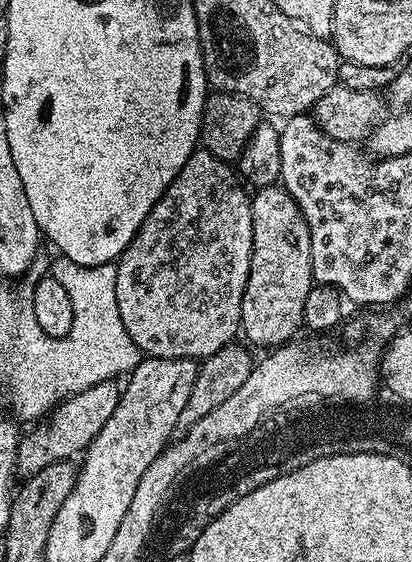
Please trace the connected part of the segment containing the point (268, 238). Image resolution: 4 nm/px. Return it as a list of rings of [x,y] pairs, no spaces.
[[[279,183],[268,188],[255,189],[251,197],[254,218],[254,242],[250,258],[250,274],[246,278],[246,290],[242,294],[242,314],[240,327],[242,336],[249,345],[257,344],[264,350],[272,350],[284,346],[299,329],[303,329],[303,307],[306,306],[307,295],[313,288],[312,259],[310,258],[310,230],[298,202]]]

